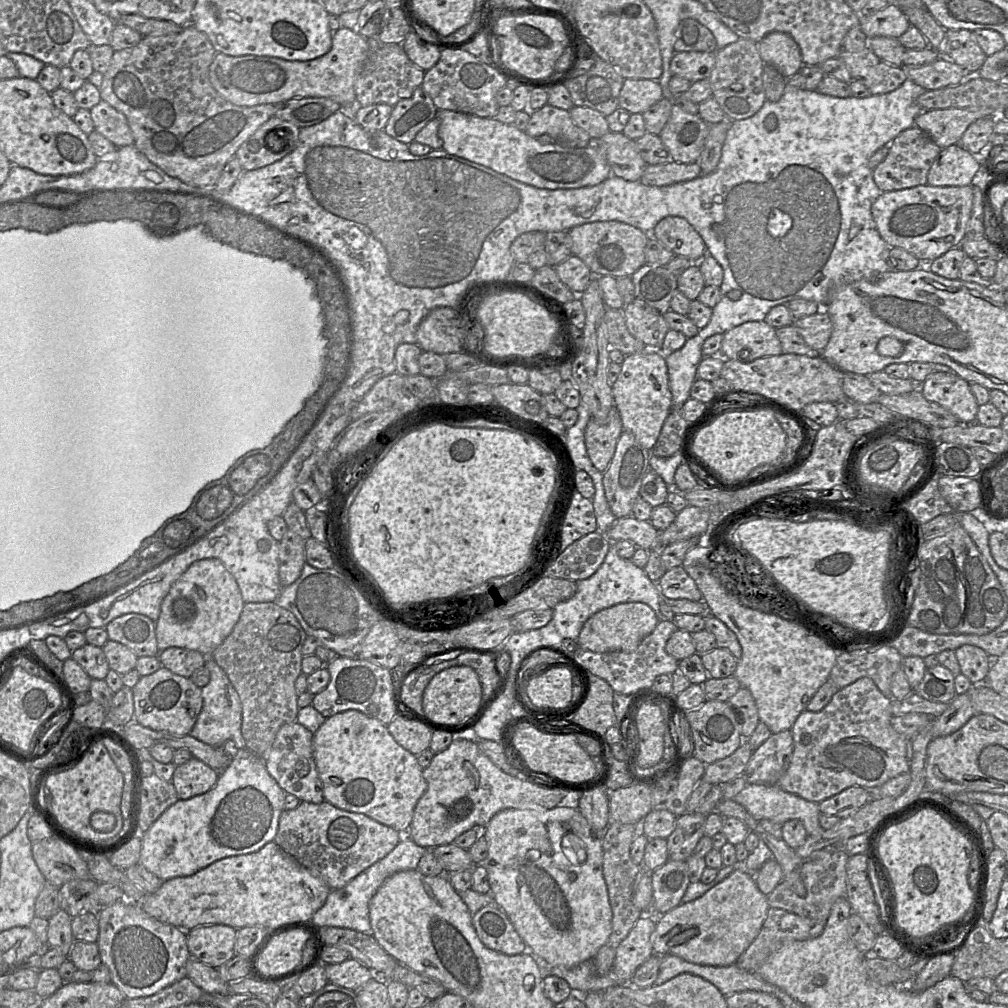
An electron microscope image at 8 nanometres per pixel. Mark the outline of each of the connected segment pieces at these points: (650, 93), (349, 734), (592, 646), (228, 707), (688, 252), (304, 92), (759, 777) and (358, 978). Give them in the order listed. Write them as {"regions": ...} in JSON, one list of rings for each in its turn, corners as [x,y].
{"regions":[[[[627,78],[620,91],[619,107],[630,114],[642,114],[662,98],[658,80]]],[[[354,709],[335,714],[314,733],[313,750],[325,801],[407,834],[427,782],[417,756],[399,745],[386,725]]],[[[641,602],[620,603],[600,610],[583,625],[577,639],[578,647],[596,653],[633,652],[657,626],[659,620],[653,609]]],[[[207,657],[205,667],[210,671],[210,681],[202,688],[203,707],[189,735],[213,747],[222,747],[227,740],[233,740],[238,749],[246,748],[241,733],[242,705],[237,691],[214,659]]],[[[677,216],[660,220],[650,235],[675,256],[684,256],[698,263],[706,253],[706,244],[689,222]]],[[[346,27],[332,31],[331,49],[313,60],[293,61],[277,57],[229,56],[216,52],[209,78],[214,89],[237,106],[277,104],[293,98],[326,97],[341,105],[340,110],[353,116],[356,106],[355,81],[368,55],[367,38]]],[[[791,730],[772,734],[753,752],[741,776],[748,784],[777,785],[790,765],[793,749]]],[[[349,958],[342,963],[326,964],[325,972],[329,983],[357,991],[376,977],[375,973],[359,961]]]]}

